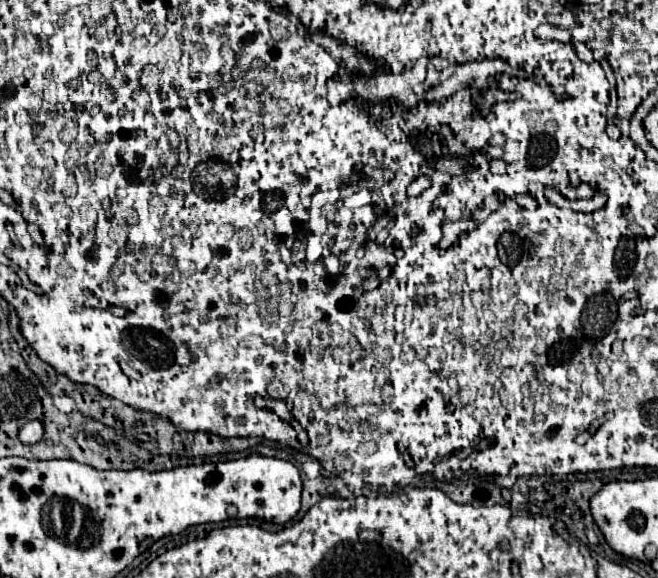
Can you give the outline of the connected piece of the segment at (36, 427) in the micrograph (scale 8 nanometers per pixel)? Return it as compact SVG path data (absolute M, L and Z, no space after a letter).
M29 421L29 423L27 423L25 427L21 427L21 431L19 431L19 439L21 439L21 443L25 443L25 445L35 445L35 443L41 441L41 437L43 437L43 427L41 427L39 421Z

